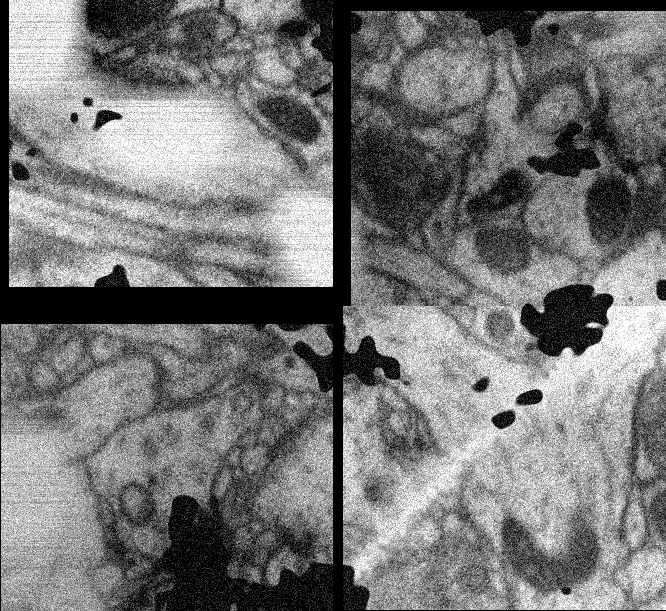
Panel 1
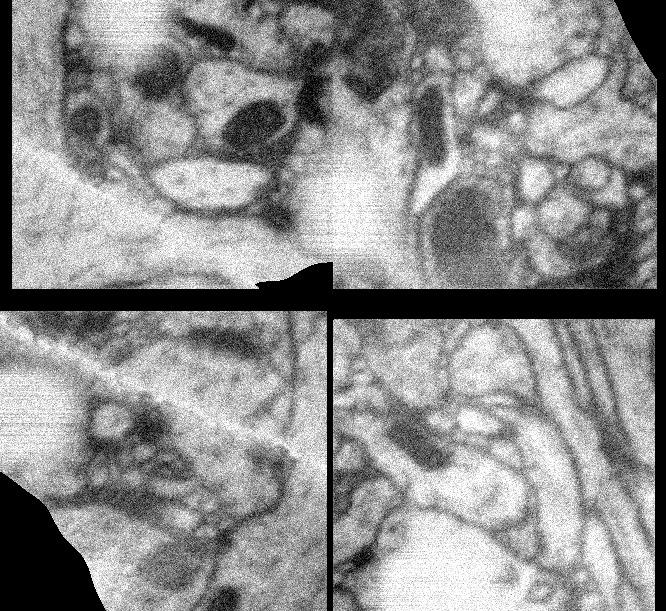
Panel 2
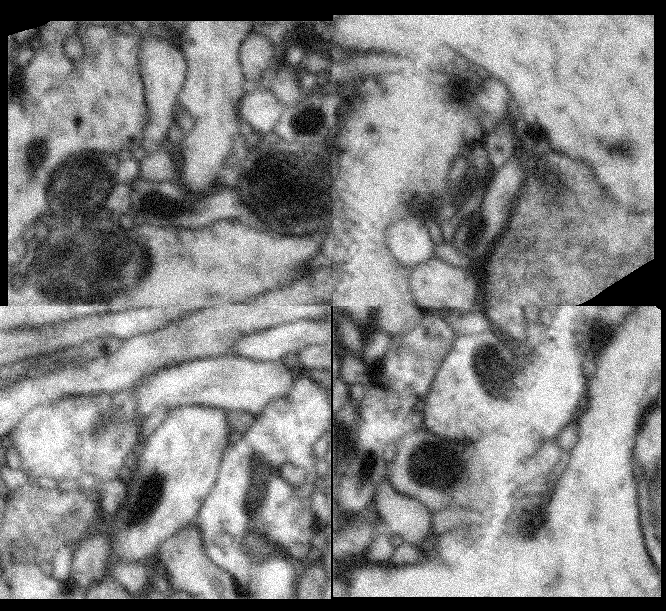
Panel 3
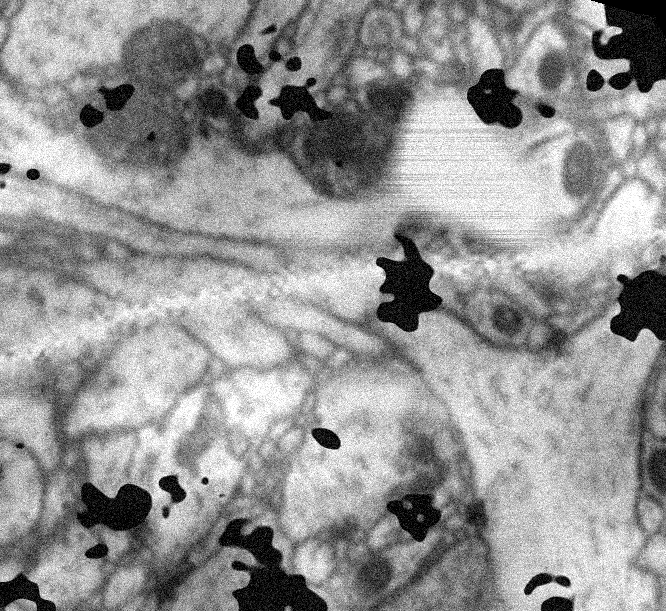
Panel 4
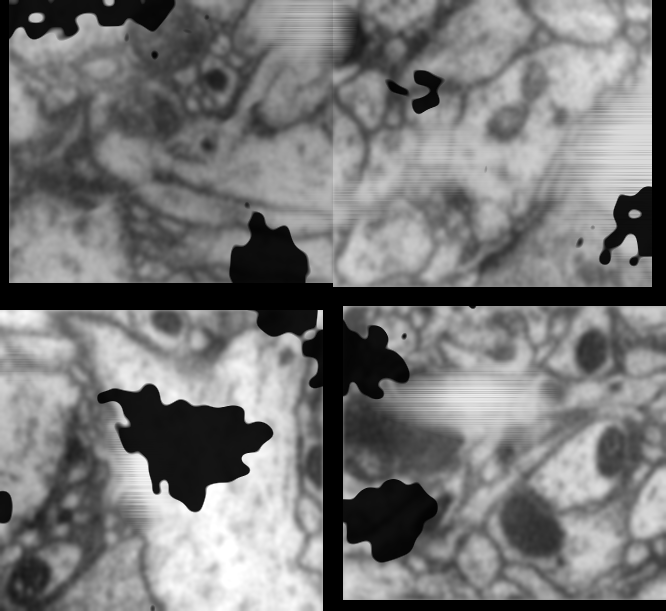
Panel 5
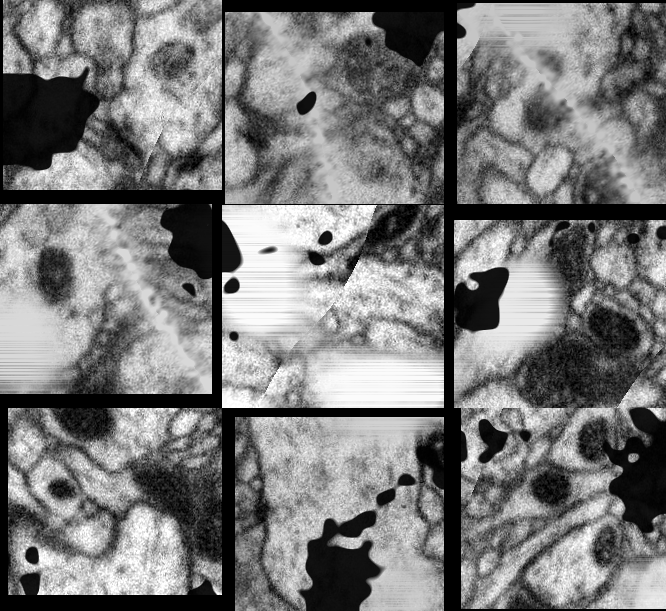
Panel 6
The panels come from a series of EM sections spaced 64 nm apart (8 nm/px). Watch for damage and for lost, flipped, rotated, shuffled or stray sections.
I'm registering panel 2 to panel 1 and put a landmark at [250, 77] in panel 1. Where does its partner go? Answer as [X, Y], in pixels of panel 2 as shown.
[443, 88]

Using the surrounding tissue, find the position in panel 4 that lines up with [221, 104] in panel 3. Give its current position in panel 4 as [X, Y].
[323, 47]

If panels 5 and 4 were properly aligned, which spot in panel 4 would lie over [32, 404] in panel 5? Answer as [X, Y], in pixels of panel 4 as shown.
[373, 406]

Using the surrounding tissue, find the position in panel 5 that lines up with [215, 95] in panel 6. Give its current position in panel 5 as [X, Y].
[530, 186]

